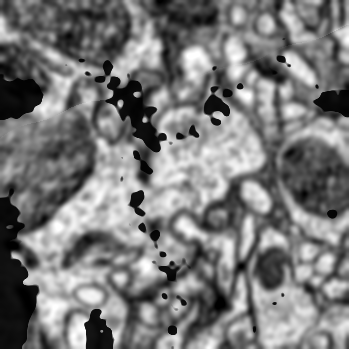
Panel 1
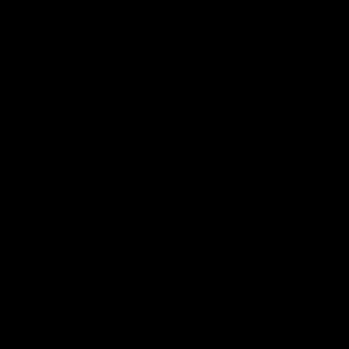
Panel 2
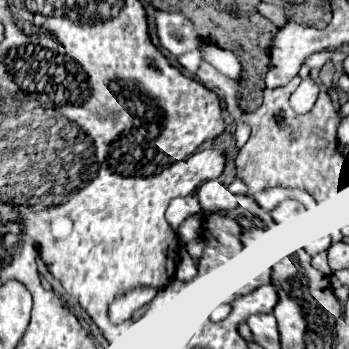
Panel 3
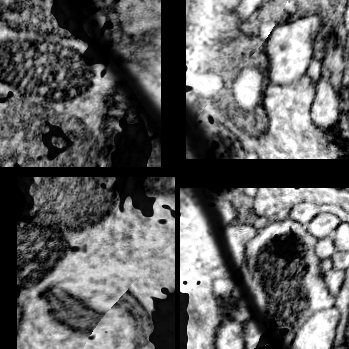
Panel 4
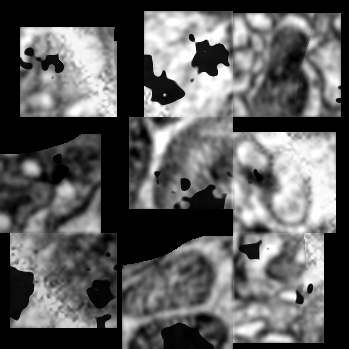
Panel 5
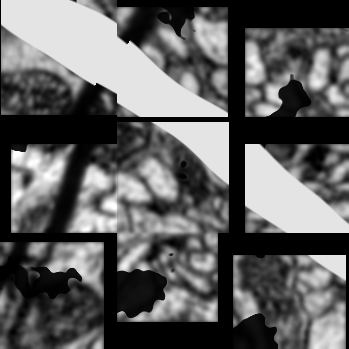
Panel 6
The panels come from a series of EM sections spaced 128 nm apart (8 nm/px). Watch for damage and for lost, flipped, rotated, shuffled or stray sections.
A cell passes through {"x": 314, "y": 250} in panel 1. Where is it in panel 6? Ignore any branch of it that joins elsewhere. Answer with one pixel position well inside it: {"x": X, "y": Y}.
{"x": 343, "y": 208}

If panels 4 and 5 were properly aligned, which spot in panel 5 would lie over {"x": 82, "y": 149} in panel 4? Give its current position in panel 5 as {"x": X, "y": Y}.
{"x": 164, "y": 178}

